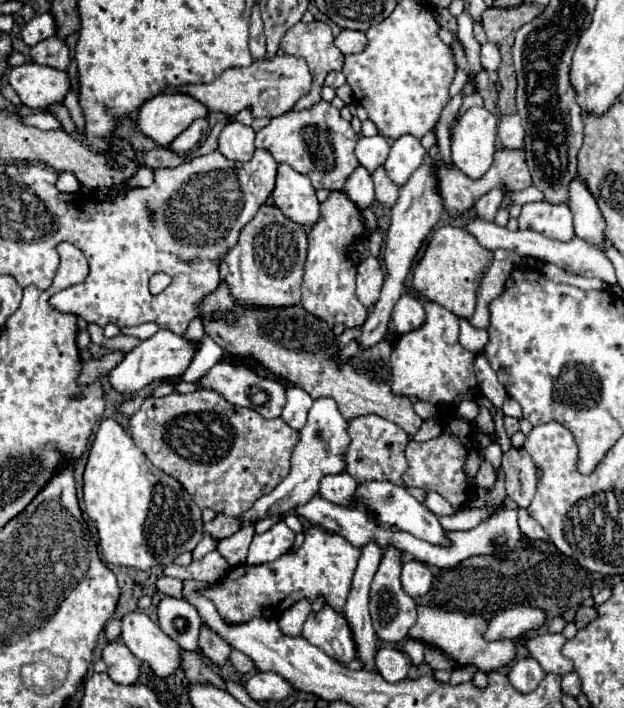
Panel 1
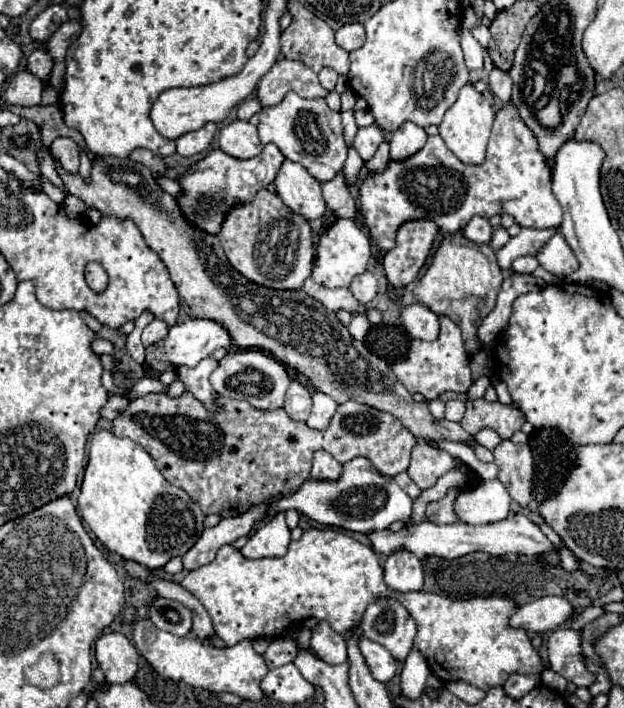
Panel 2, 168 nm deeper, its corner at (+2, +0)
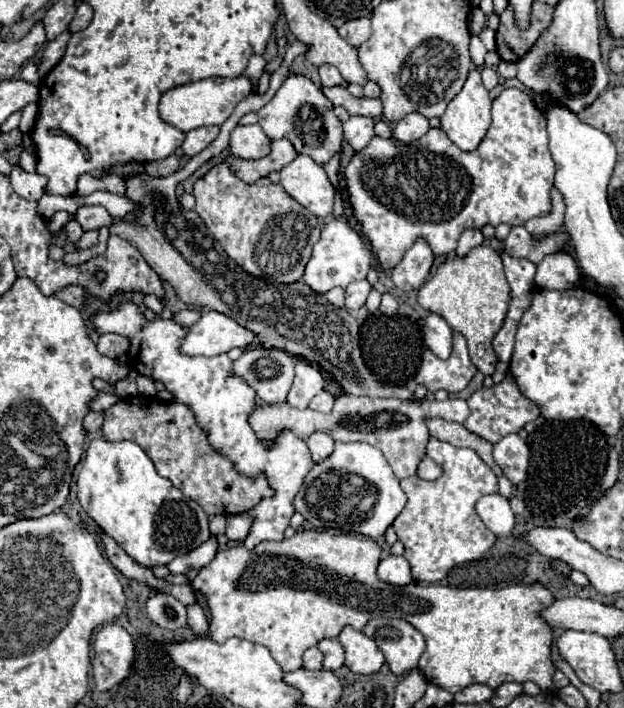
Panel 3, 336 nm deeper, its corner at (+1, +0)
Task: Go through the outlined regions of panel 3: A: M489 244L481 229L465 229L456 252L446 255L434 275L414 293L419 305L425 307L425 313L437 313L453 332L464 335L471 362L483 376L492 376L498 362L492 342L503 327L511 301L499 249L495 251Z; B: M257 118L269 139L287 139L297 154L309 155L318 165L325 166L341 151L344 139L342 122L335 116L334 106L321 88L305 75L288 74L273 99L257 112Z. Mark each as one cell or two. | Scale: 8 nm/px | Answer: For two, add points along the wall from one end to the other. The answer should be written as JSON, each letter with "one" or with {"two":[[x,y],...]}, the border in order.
{"A":{"two":[[487,242],[473,246],[464,255],[455,253]]},"B":"one"}

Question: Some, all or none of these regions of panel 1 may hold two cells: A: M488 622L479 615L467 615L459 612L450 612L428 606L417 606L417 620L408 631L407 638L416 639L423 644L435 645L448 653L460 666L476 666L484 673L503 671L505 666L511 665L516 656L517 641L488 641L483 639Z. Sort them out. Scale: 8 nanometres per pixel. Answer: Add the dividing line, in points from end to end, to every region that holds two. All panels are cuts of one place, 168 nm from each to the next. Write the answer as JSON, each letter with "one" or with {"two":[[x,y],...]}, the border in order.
{"A":"one"}

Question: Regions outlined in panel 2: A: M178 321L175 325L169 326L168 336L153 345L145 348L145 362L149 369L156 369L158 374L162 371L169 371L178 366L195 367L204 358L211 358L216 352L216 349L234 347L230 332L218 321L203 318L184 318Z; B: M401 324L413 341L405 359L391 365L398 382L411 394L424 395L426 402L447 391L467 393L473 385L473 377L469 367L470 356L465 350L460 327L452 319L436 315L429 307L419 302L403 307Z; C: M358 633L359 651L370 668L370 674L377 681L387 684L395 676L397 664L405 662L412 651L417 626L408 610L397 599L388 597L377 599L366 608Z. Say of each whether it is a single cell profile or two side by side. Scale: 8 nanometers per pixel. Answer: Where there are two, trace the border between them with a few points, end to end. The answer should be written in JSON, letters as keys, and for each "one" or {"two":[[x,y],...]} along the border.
{"A":"one","B":{"two":[[439,316],[438,335],[433,340],[428,341],[417,338],[413,340]]},"C":{"two":[[360,635],[379,642],[398,662]]}}

